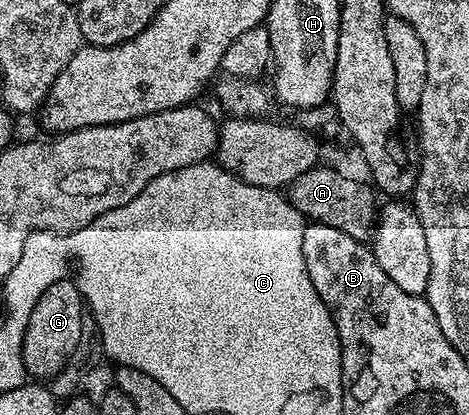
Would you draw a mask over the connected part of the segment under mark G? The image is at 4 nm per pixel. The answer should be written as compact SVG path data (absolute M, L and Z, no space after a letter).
M65 279L50 283L42 299L38 299L34 311L30 311L28 326L18 345L29 378L53 379L59 375L70 359L71 352L78 346L85 322L86 306L75 280Z

